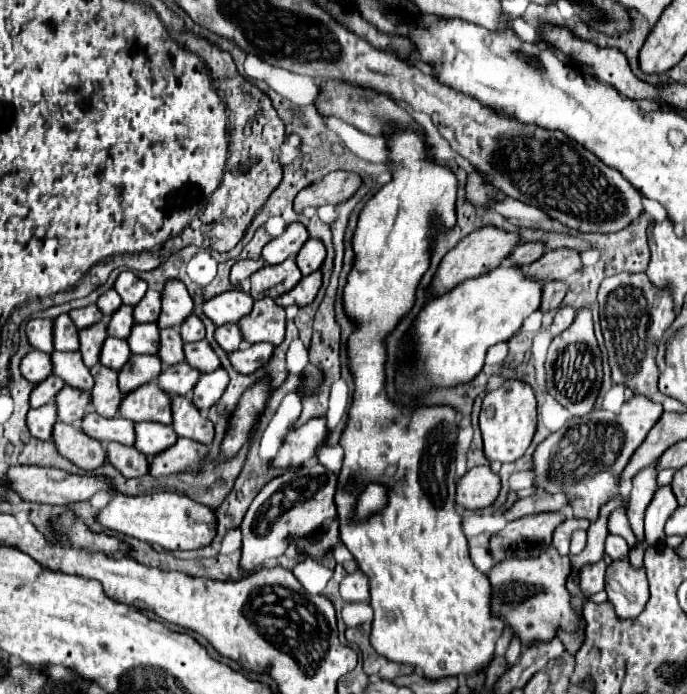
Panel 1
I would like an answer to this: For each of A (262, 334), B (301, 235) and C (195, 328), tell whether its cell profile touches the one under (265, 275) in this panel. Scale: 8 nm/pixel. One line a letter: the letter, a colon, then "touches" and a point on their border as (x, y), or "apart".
A: touches (263, 297)
B: touches (280, 262)
C: apart

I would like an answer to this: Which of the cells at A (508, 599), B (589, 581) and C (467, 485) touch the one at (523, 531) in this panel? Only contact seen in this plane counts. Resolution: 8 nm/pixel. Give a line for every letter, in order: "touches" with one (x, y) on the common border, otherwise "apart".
A: touches (523, 557)
B: apart
C: apart

